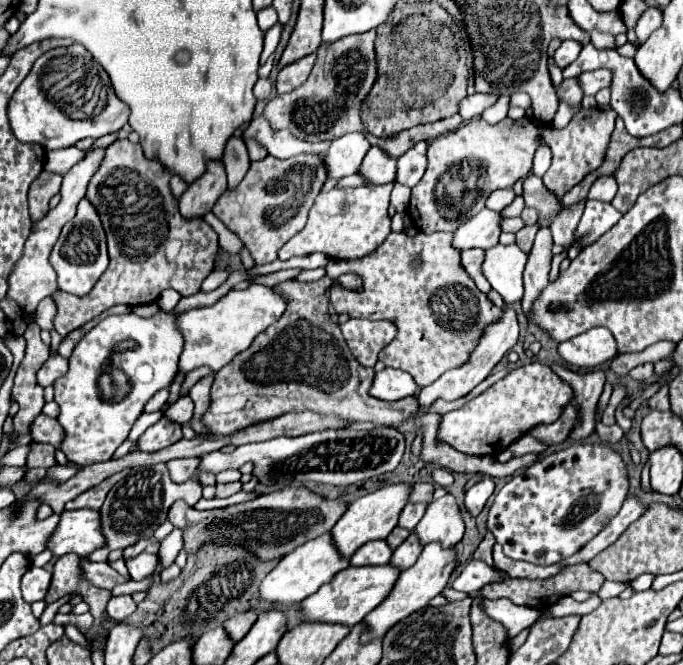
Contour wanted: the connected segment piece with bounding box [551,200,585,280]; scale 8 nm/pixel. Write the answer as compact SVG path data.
M585 200L575 202L571 206L563 206L563 210L555 216L553 224L551 224L551 232L553 232L553 242L563 246L563 252L557 254L553 258L553 268L551 268L551 280L555 280L557 272L559 272L559 264L563 258L567 258L567 250L575 240L575 232L577 232L577 224L581 220L585 208Z

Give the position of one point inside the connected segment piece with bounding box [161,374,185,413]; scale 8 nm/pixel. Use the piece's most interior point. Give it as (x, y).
(175, 387)

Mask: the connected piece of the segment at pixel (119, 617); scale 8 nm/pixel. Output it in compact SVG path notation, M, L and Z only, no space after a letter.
M113 596L107 604L107 612L111 618L115 618L117 622L123 622L125 618L129 618L133 612L135 612L137 604L133 602L131 596Z

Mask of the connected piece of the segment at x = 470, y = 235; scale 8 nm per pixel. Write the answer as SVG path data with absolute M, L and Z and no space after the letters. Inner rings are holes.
M483 208L479 214L475 214L469 222L461 224L455 232L453 244L461 250L467 248L493 248L499 244L501 236L501 212L493 212Z

